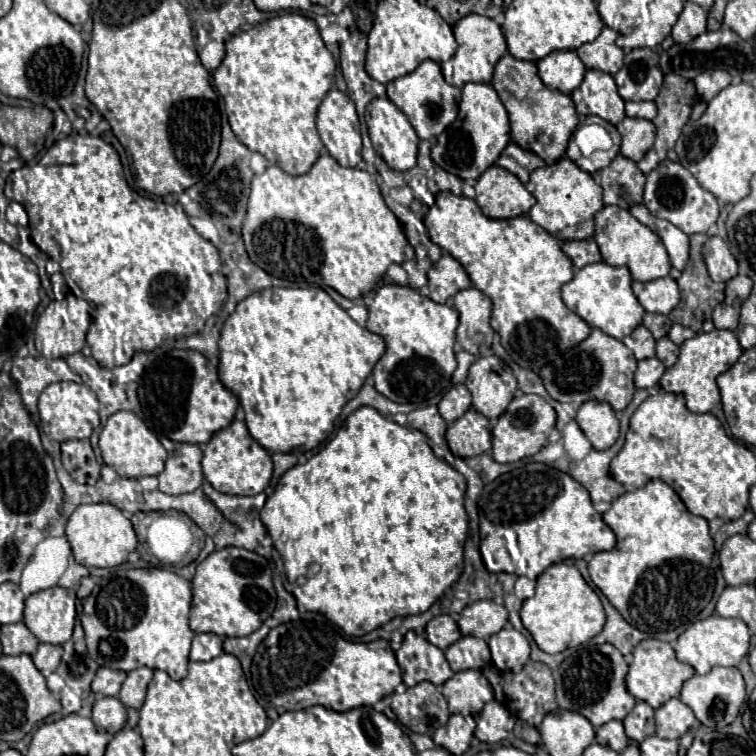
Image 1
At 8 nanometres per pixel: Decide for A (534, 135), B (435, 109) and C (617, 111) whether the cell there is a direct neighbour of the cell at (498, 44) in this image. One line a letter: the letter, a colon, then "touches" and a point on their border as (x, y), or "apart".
A: touches (494, 66)
B: touches (445, 80)
C: apart

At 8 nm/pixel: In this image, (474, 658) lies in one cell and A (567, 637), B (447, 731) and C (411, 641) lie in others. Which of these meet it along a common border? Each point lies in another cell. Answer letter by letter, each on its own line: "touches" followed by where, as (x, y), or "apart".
A: apart
B: apart
C: touches (447, 661)

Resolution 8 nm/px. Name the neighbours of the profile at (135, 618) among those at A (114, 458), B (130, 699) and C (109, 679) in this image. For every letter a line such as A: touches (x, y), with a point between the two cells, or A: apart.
A: apart
B: touches (139, 667)
C: touches (113, 668)

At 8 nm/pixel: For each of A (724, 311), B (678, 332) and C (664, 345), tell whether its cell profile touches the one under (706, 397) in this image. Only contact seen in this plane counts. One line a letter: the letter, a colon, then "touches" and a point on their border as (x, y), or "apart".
A: touches (725, 328)
B: touches (687, 339)
C: touches (677, 358)

